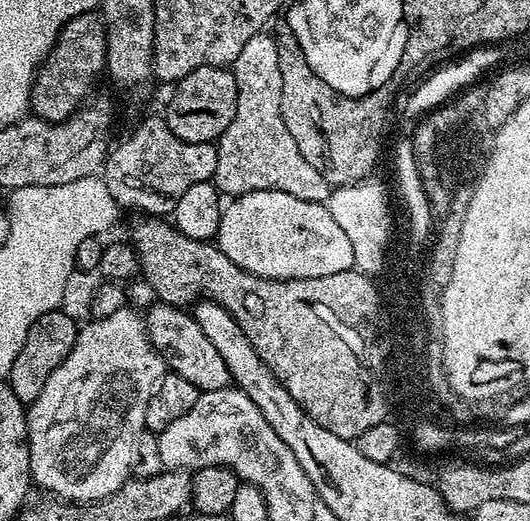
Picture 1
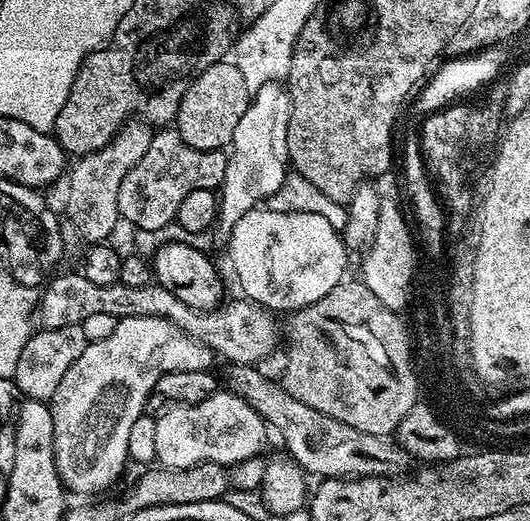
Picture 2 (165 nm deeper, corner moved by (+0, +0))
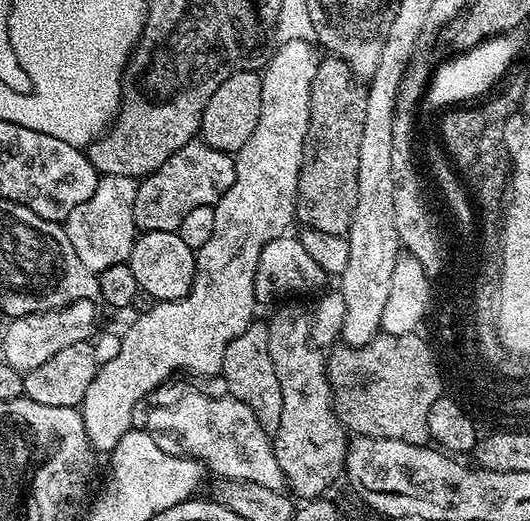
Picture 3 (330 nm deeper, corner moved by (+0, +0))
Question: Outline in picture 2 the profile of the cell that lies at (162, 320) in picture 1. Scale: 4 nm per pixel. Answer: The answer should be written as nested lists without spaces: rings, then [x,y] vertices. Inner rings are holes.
[[[232,364],[228,369],[227,391],[232,392],[238,398],[242,398],[253,410],[264,419],[265,425],[272,428],[280,435],[284,448],[289,457],[295,460],[305,473],[316,478],[400,478],[410,465],[410,457],[399,444],[393,442],[387,436],[375,436],[374,434],[362,434],[362,430],[354,430],[354,426],[346,426],[346,422],[338,422],[338,418],[330,418],[326,414],[306,406],[306,402],[298,402],[284,389],[283,384],[263,376],[259,367],[250,364]]]

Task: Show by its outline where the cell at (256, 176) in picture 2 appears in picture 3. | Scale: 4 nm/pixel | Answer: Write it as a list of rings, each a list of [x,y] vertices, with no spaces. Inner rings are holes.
[[[286,41],[281,43],[279,47],[273,51],[266,67],[263,69],[260,81],[262,82],[262,114],[258,118],[258,126],[254,126],[254,134],[250,134],[250,142],[246,142],[246,146],[242,146],[239,152],[235,153],[236,161],[236,181],[234,186],[230,186],[230,190],[226,190],[226,194],[222,194],[222,198],[214,205],[214,231],[211,232],[210,238],[206,241],[206,246],[195,249],[196,273],[193,278],[192,288],[180,300],[161,300],[149,313],[142,313],[135,317],[134,322],[128,328],[128,333],[121,335],[121,350],[115,355],[110,362],[99,365],[96,369],[96,377],[94,382],[90,382],[90,390],[86,390],[84,400],[79,406],[82,422],[85,424],[85,433],[93,449],[97,453],[111,453],[114,446],[118,446],[118,442],[132,428],[132,415],[134,414],[134,406],[138,406],[138,402],[145,398],[151,397],[151,392],[167,378],[171,372],[180,372],[185,368],[186,371],[192,372],[196,376],[218,376],[221,375],[223,366],[223,355],[226,348],[230,345],[232,339],[238,338],[240,334],[247,330],[249,324],[254,320],[252,311],[258,307],[256,299],[256,267],[258,266],[258,258],[262,254],[265,246],[274,238],[285,235],[289,231],[288,228],[292,224],[292,215],[297,215],[298,201],[296,191],[298,190],[298,178],[300,167],[302,166],[302,154],[304,153],[304,139],[308,133],[308,123],[310,122],[310,90],[314,82],[314,74],[318,70],[321,57],[316,56],[317,49],[311,43],[306,41]]]

